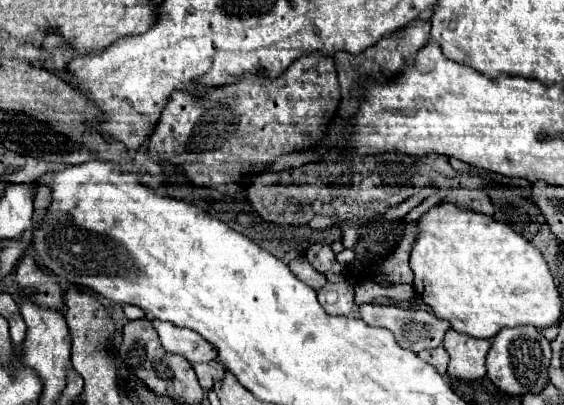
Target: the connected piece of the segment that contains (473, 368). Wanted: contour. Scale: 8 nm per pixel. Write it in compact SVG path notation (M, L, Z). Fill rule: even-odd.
M448 330L444 336L444 348L450 354L450 378L472 382L486 376L484 360L486 352L490 350L490 340L476 340L456 330Z

